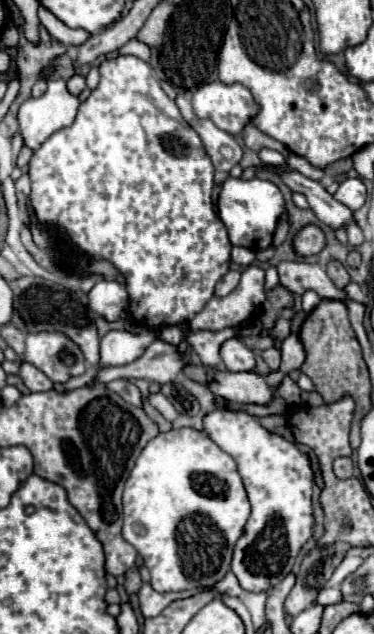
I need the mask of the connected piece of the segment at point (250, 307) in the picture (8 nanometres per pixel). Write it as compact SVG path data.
M250 265L238 283L238 287L226 297L212 297L206 307L188 323L192 331L220 331L226 327L240 327L252 319L258 307L266 299L264 269Z

